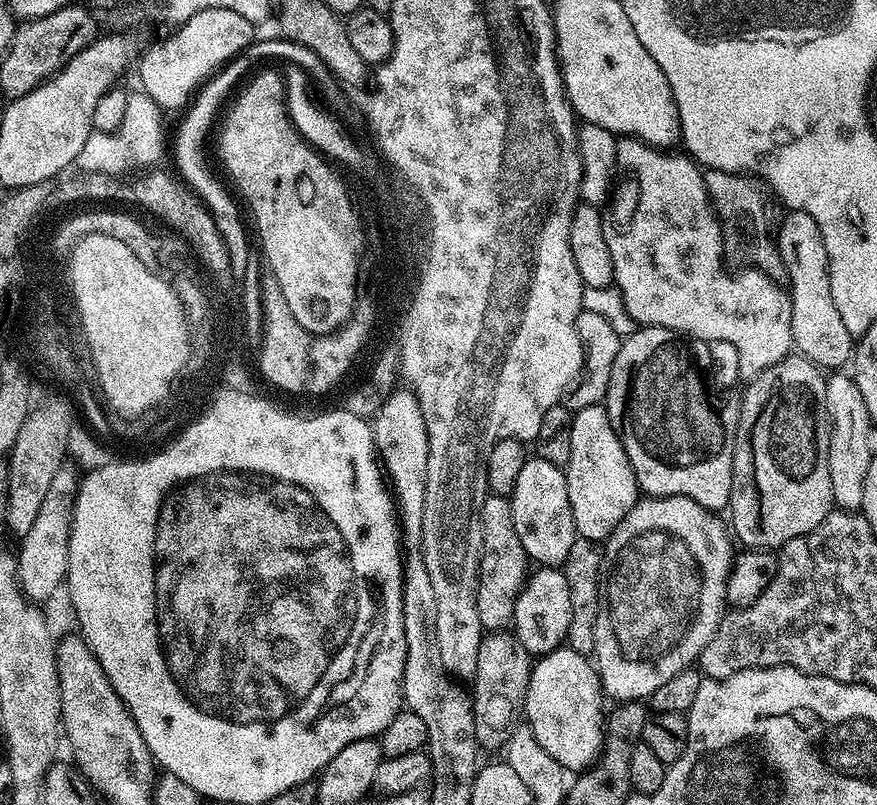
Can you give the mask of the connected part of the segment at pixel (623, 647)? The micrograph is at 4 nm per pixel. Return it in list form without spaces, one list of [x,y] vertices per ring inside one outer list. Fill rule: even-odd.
[[[653,496],[651,498],[637,499],[626,518],[622,518],[620,525],[613,530],[602,548],[602,595],[600,598],[600,613],[596,619],[596,629],[594,630],[594,642],[596,651],[594,653],[594,663],[597,672],[600,674],[600,685],[604,687],[605,697],[613,701],[621,702],[626,700],[641,700],[651,698],[654,690],[658,686],[664,685],[667,680],[674,678],[678,670],[691,668],[697,663],[702,654],[702,650],[714,638],[714,634],[720,625],[720,619],[724,617],[726,611],[726,601],[728,599],[728,576],[732,573],[734,563],[734,551],[728,545],[728,540],[724,537],[724,528],[720,525],[720,520],[715,511],[703,508],[696,500],[691,500],[689,496]]]

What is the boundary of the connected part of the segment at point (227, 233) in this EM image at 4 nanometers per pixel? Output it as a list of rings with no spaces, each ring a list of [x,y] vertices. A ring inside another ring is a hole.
[[[236,58],[231,61],[223,70],[217,71],[199,89],[194,103],[187,109],[188,117],[180,124],[180,153],[177,154],[176,160],[180,163],[180,172],[183,183],[189,188],[192,187],[197,192],[199,199],[205,208],[211,212],[218,230],[226,242],[227,253],[230,254],[230,260],[233,266],[233,278],[236,282],[242,281],[248,268],[248,240],[244,234],[244,224],[240,221],[240,212],[236,209],[236,204],[232,201],[233,193],[223,188],[216,181],[214,173],[208,169],[208,164],[204,161],[204,139],[208,136],[208,127],[212,124],[212,119],[216,116],[216,111],[220,108],[220,103],[224,100],[224,95],[231,90],[236,84],[236,76],[247,77],[249,75],[248,64],[244,58]]]

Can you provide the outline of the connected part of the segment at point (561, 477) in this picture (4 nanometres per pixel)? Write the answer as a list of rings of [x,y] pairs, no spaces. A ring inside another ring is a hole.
[[[529,458],[518,474],[518,482],[514,482],[510,499],[514,530],[522,542],[522,550],[526,550],[529,561],[545,568],[560,568],[570,554],[570,546],[574,546],[578,539],[574,514],[570,510],[565,469],[539,458]]]

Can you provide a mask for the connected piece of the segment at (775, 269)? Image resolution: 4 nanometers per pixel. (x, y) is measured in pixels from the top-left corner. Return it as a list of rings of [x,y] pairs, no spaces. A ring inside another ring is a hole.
[[[717,168],[704,172],[704,184],[708,187],[708,198],[717,217],[732,216],[726,220],[726,232],[729,237],[741,236],[744,239],[744,260],[749,269],[763,272],[772,281],[781,286],[788,284],[788,271],[773,233],[768,233],[768,200],[761,181],[752,174],[723,172]]]

